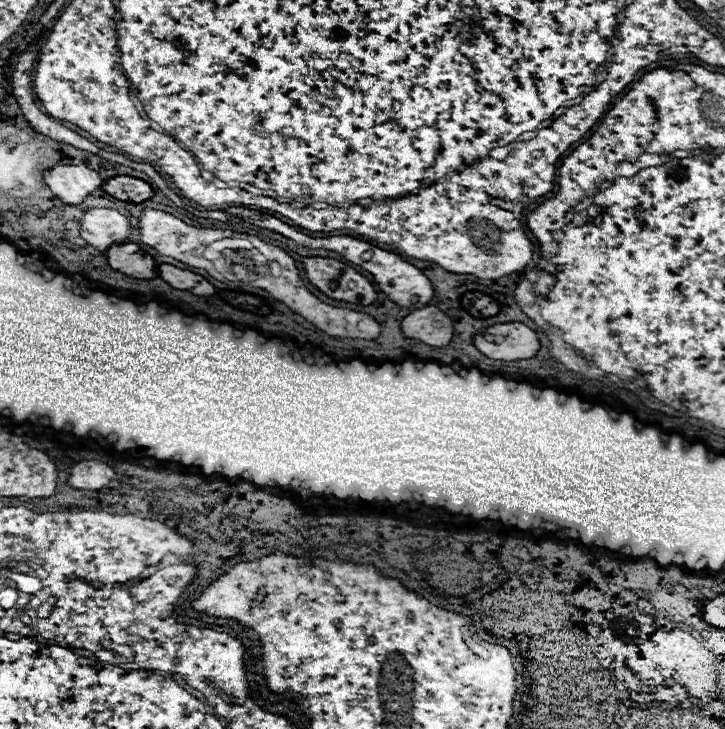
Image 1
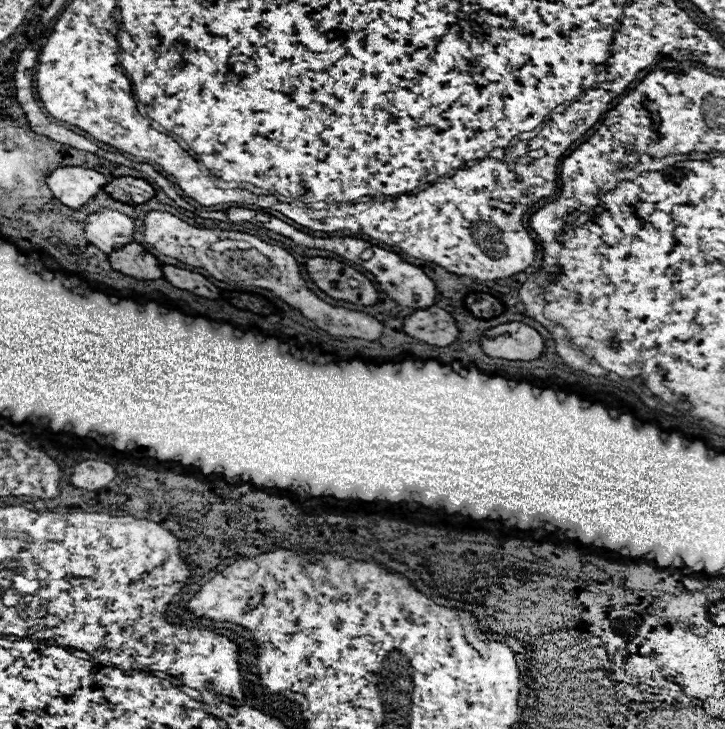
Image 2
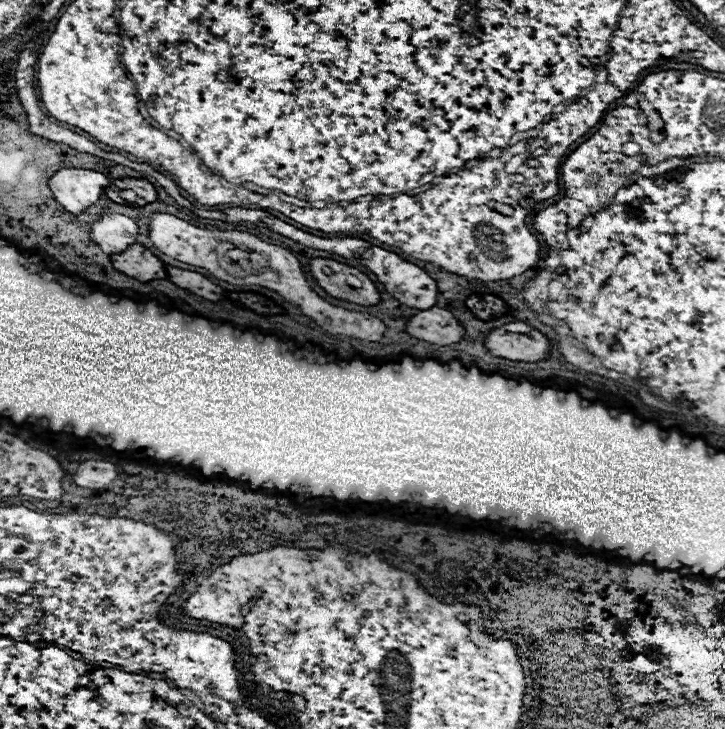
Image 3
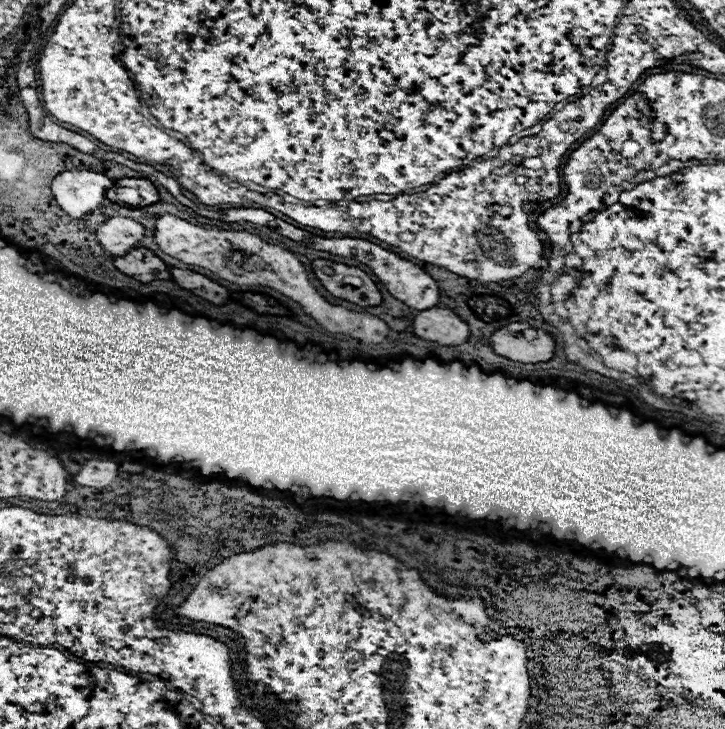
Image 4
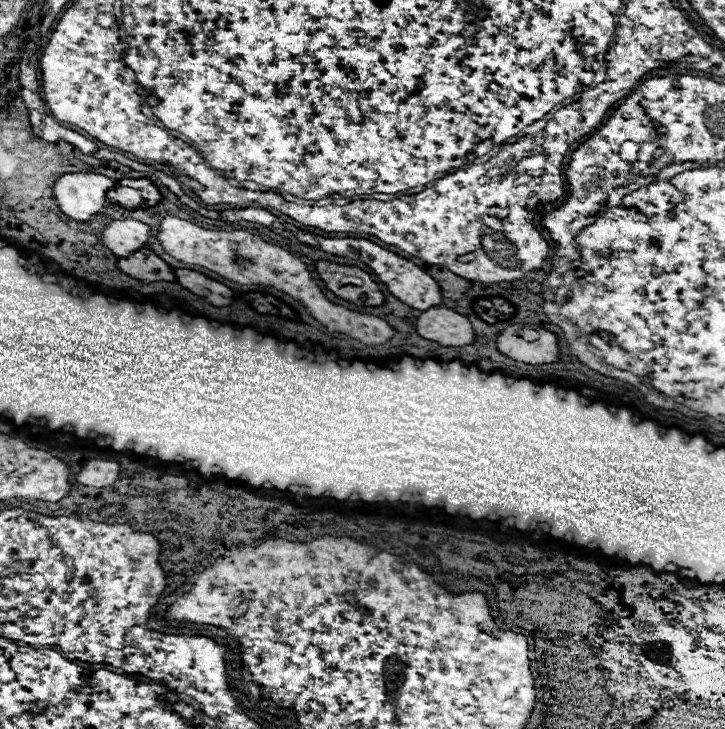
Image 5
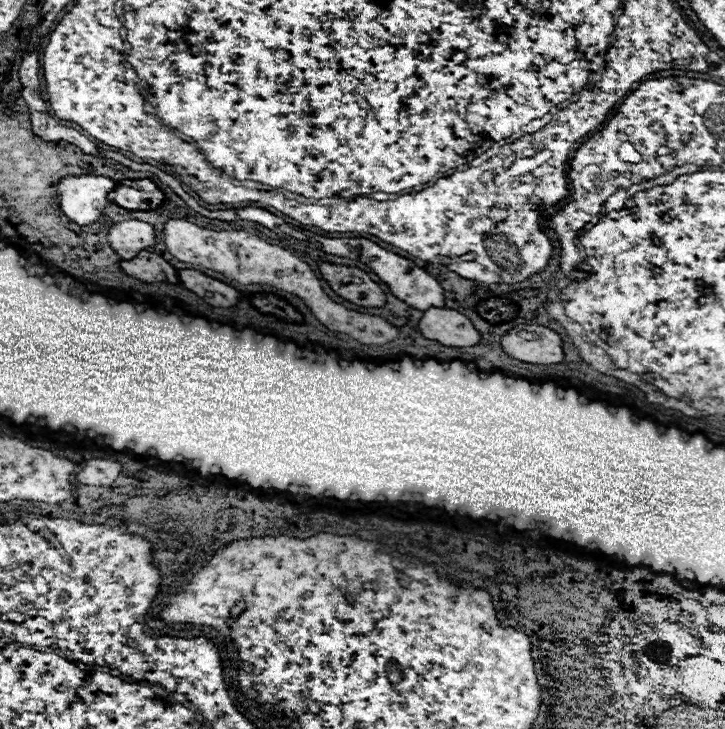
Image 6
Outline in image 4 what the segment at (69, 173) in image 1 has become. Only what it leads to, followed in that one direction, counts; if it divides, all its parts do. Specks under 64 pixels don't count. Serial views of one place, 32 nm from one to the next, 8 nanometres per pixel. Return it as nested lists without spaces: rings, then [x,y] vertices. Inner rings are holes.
[[[60,172],[52,182],[54,198],[60,208],[72,218],[84,218],[100,206],[104,192],[112,188],[114,182],[98,172]]]

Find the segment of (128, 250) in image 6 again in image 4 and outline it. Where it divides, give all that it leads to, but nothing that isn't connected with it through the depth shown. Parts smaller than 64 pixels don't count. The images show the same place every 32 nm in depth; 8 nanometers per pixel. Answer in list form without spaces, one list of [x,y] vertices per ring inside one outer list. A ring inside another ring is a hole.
[[[110,218],[106,224],[98,228],[96,238],[104,246],[106,252],[114,256],[124,256],[128,250],[140,246],[144,240],[146,228],[130,218]]]

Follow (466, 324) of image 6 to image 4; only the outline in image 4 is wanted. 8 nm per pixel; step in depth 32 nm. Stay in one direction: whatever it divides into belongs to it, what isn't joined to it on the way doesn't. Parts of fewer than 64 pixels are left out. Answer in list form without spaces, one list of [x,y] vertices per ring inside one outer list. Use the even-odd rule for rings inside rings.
[[[430,308],[420,312],[412,322],[414,336],[440,346],[458,346],[470,340],[470,326],[448,308]]]

